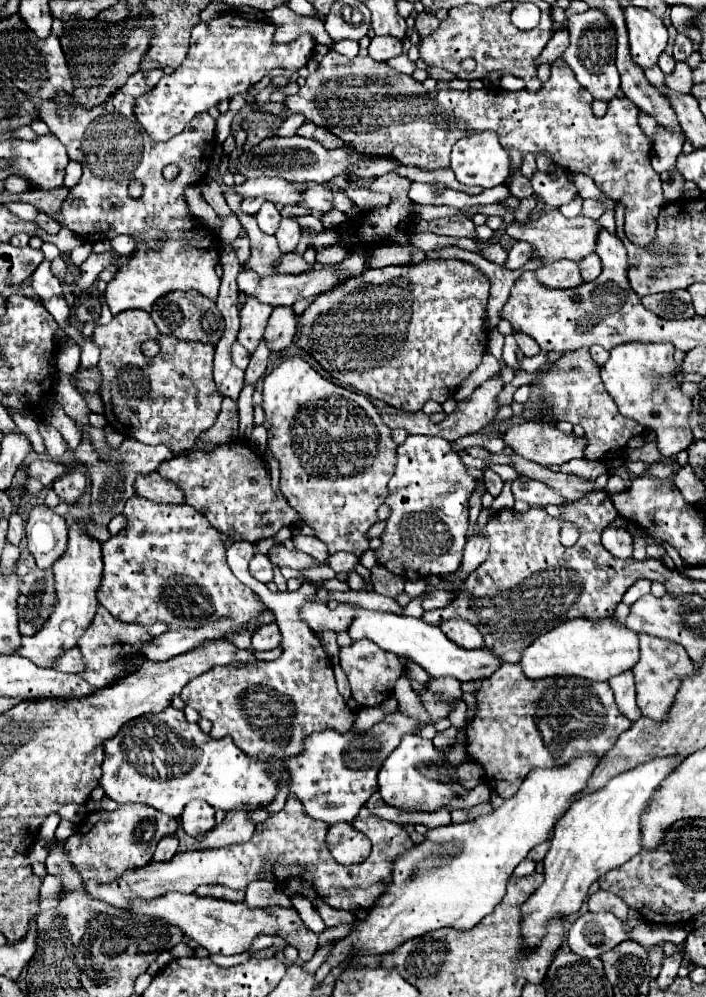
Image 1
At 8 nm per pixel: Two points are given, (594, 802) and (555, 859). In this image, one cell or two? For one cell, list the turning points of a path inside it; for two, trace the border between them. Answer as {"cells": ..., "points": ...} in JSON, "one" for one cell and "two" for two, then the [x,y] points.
{"cells":"one","points":[[588,836]]}

